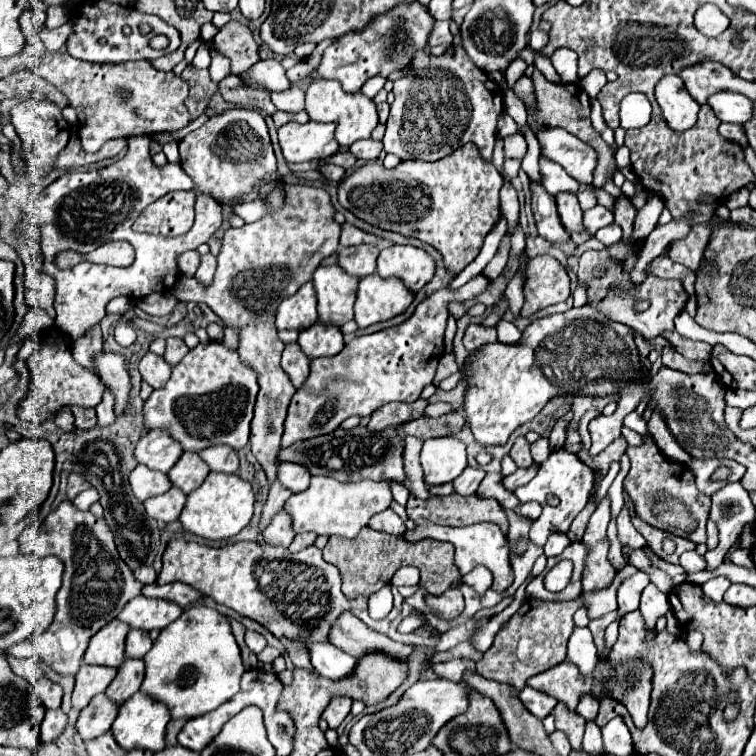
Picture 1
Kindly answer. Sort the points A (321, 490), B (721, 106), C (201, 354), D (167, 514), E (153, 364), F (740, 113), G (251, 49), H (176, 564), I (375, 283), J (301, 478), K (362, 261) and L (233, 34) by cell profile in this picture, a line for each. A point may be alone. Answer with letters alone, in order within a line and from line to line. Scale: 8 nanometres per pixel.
A
B F
C
D
E
G L
H
I
J
K

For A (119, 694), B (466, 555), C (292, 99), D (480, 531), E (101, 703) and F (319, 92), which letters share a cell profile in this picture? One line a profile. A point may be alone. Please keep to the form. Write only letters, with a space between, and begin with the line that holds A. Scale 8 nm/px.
A
B D
C
E
F

